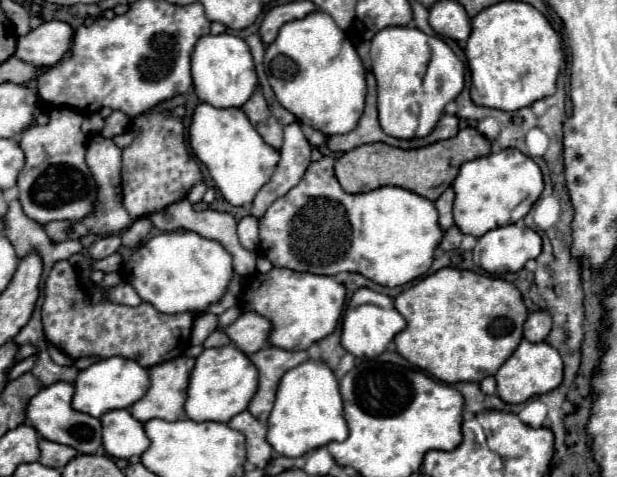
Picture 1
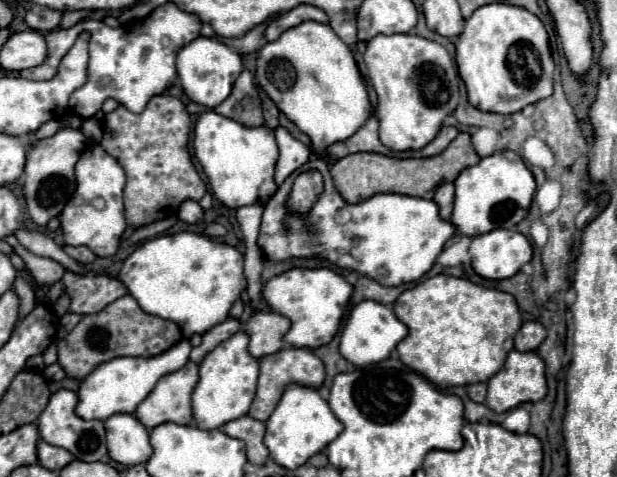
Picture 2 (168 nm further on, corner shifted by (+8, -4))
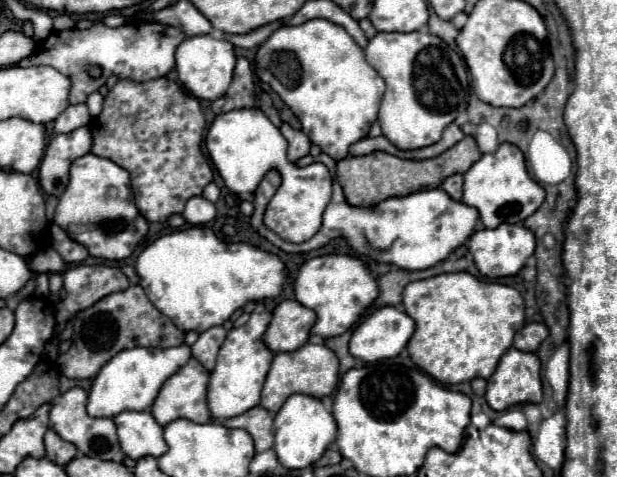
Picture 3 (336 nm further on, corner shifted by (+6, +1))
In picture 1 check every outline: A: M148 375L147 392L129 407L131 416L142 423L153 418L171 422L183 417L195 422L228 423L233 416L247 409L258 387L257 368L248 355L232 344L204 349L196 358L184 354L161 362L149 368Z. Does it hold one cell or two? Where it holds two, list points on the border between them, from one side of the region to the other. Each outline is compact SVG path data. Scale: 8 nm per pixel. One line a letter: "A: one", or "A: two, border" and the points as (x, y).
A: two, border (196, 358), (188, 375), (188, 384), (183, 403), (184, 416)

